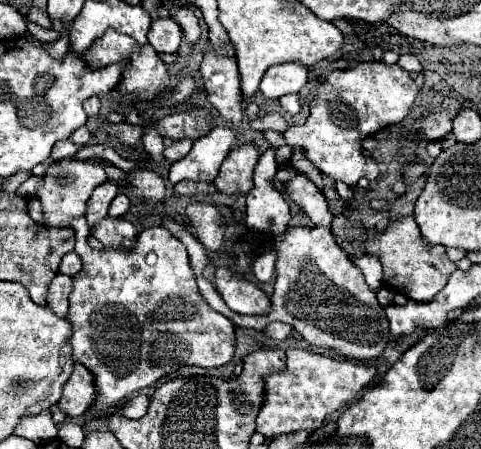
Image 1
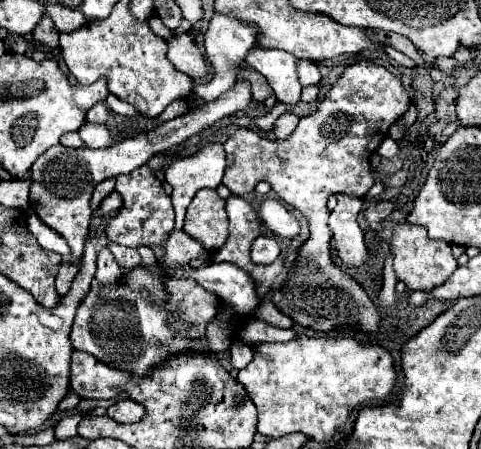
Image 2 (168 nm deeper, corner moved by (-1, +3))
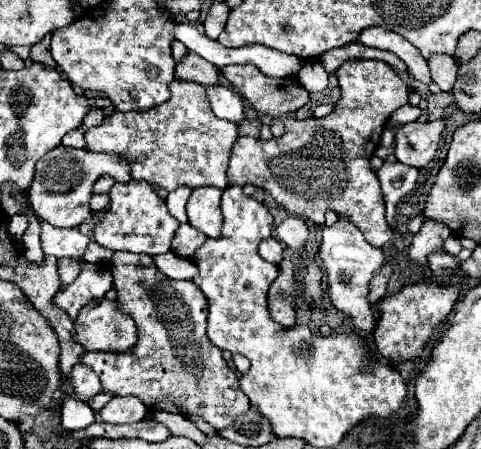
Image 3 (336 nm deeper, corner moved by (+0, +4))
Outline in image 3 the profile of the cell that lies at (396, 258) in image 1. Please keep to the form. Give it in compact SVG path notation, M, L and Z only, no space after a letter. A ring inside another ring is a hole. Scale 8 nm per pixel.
M434 222L422 224L420 232L414 234L410 250L408 250L410 264L414 264L418 270L426 270L428 268L428 256L432 252L442 250L442 244L448 236L452 236L452 232L444 224L434 224Z

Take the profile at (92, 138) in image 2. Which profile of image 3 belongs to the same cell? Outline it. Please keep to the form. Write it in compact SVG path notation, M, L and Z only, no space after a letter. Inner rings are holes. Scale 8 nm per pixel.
M174 80L170 84L170 100L162 106L144 112L114 112L106 116L100 126L86 128L86 148L92 152L116 152L126 154L132 166L134 180L146 180L152 186L174 190L178 186L216 186L224 190L228 186L226 168L230 148L238 138L238 126L234 122L216 118L212 112L206 90L200 84Z

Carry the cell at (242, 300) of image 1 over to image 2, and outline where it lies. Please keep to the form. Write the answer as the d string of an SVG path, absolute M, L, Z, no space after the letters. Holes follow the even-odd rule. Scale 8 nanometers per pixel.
M209 263L203 267L181 267L185 279L193 279L203 289L229 301L237 313L249 315L257 309L259 299L255 283L247 271L233 263Z

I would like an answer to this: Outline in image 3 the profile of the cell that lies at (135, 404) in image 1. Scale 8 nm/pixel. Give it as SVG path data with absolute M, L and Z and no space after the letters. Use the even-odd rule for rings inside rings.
M114 396L100 410L102 422L110 422L110 424L134 424L134 422L144 420L146 414L148 414L148 408L134 396L128 396L128 398Z

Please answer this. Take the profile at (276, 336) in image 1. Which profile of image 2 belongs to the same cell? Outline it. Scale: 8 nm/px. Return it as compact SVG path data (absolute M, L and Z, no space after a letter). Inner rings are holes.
M265 301L265 303L261 303L261 305L257 307L257 311L255 311L255 317L267 321L269 325L281 327L281 329L291 329L291 327L293 327L291 317L283 315L283 313L273 305L273 301Z

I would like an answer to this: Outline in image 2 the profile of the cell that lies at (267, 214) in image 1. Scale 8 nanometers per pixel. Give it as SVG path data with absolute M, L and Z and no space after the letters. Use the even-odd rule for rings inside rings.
M267 199L263 201L261 209L259 209L259 217L263 221L263 225L273 231L279 237L297 237L301 227L299 221L275 199Z

